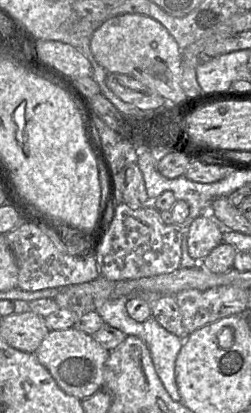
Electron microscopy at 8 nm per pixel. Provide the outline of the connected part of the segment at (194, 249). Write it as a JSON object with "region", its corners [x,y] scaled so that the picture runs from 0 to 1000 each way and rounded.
{"region":[[[841,521],[793,523],[757,545],[745,598],[769,627],[813,627],[880,588],[884,564]]]}

